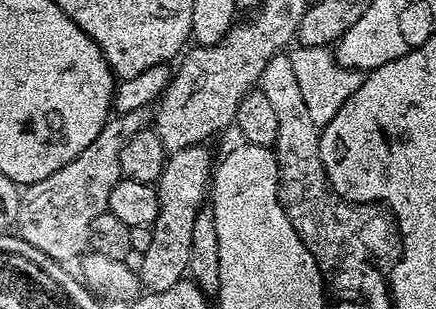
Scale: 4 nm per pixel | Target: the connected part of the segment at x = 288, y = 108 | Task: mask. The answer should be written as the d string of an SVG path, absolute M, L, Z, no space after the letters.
M286 53L274 54L265 64L257 83L257 89L265 92L274 115L277 116L277 136L273 153L277 167L277 197L291 221L297 236L307 246L312 256L319 250L319 218L326 214L338 215L341 199L327 184L327 174L323 170L323 161L319 155L320 127L309 120L305 112L305 102L301 100L301 88L297 85L297 76L293 76L293 64Z

